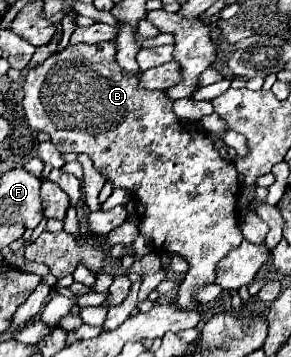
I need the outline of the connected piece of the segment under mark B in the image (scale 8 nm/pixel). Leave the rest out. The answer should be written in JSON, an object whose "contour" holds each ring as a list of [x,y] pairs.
{"contour":[[[111,40],[101,44],[67,46],[27,72],[23,110],[29,126],[47,132],[59,152],[89,154],[93,166],[113,184],[113,188],[125,188],[139,198],[145,206],[145,220],[141,220],[139,230],[153,240],[157,250],[181,254],[189,264],[183,286],[179,286],[173,302],[185,310],[197,304],[197,288],[215,282],[221,258],[243,240],[237,220],[237,170],[233,162],[219,156],[205,132],[179,130],[179,120],[173,114],[173,100],[169,100],[163,90],[141,90],[137,84],[139,78],[135,74],[121,74],[115,62],[115,44]]]}

